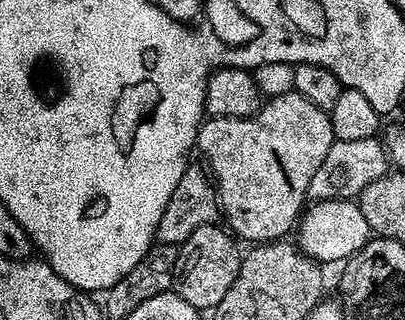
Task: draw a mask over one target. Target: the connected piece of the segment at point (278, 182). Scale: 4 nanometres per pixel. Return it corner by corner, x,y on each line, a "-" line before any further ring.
291,92
263,101
262,107
250,118
207,117
198,128
196,150
206,157
204,166
218,191
225,225
243,243
261,244
285,239
289,235
286,233
295,229
304,210
302,201
307,201
310,193
312,175
320,168
324,156
328,156
328,148
332,148
334,142
329,113
312,104
312,100

